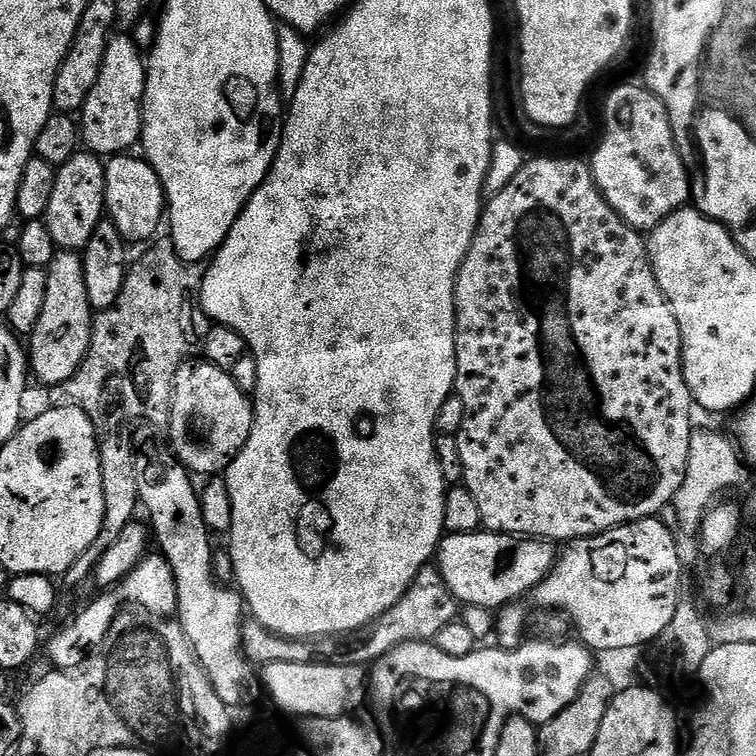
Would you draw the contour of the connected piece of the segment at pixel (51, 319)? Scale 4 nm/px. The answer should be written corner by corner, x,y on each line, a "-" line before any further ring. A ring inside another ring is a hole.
60,250
48,265
48,281
46,282
46,303
42,305
42,318
38,318
38,326
30,334
32,348
27,349
30,361
30,372
44,384
61,386
78,370
79,364
88,356
88,346
92,341
92,322
94,310
88,301
84,278
84,261
75,251

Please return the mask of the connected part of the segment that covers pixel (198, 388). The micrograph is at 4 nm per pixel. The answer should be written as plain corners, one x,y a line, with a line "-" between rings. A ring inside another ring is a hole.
189,358
180,365
172,387
166,432
172,439
172,455
189,473
212,478
228,469
232,459
246,446
253,419
253,401
249,393
238,390
231,371
203,358

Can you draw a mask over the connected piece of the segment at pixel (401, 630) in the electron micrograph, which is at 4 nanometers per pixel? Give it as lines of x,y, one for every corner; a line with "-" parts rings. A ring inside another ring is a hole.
435,563
423,564
418,570
411,586
402,594
402,598
390,610
386,610
378,619
373,620
364,628
359,628
357,632
344,634
339,637
328,648
329,657
334,658
338,664
359,664
361,666
371,666
380,657
385,656
390,650
397,648
399,644
406,642
435,641
436,635
450,626
450,622
457,619
458,601
453,596
452,591
446,586
442,578
440,569

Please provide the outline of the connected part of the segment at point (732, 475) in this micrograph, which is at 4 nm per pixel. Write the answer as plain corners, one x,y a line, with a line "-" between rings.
693,427
686,474
682,478
682,486
678,486
678,494
672,499
675,509
678,510
679,531
695,537
700,531
704,515
723,497
720,495
738,487
747,478
747,467
749,465
731,435
723,436
722,433
711,432
708,428

